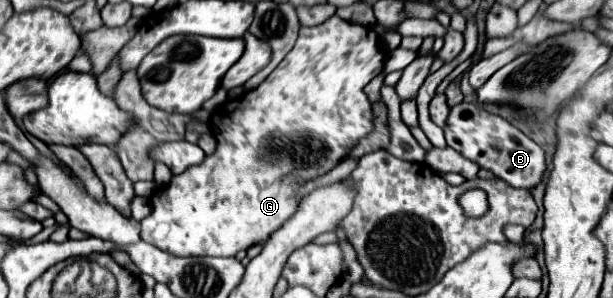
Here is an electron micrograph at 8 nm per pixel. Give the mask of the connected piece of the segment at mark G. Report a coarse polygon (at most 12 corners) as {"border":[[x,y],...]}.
{"border":[[331,16],[211,114],[141,240],[235,256],[371,132],[371,28]]}

